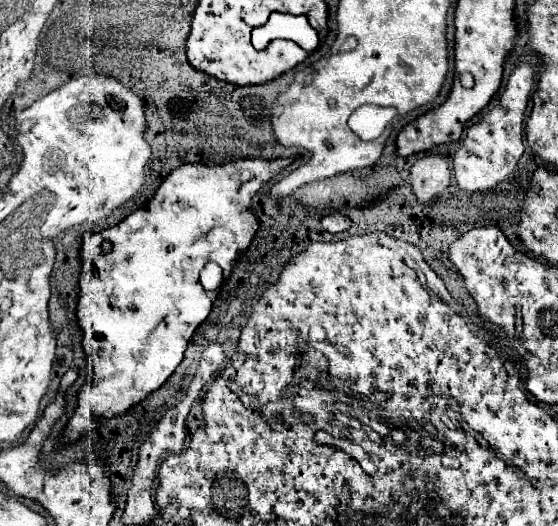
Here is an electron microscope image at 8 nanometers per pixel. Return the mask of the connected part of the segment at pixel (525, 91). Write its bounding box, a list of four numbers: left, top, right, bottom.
[452,64,534,194]

